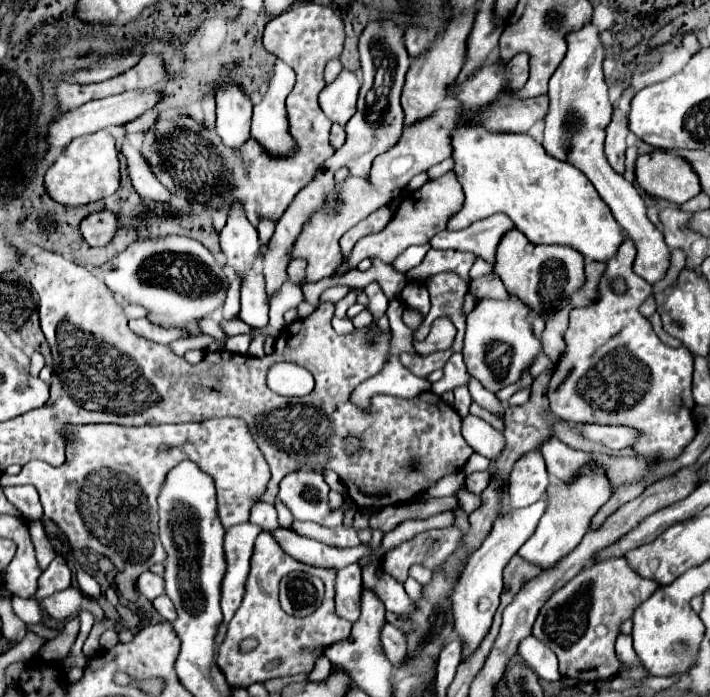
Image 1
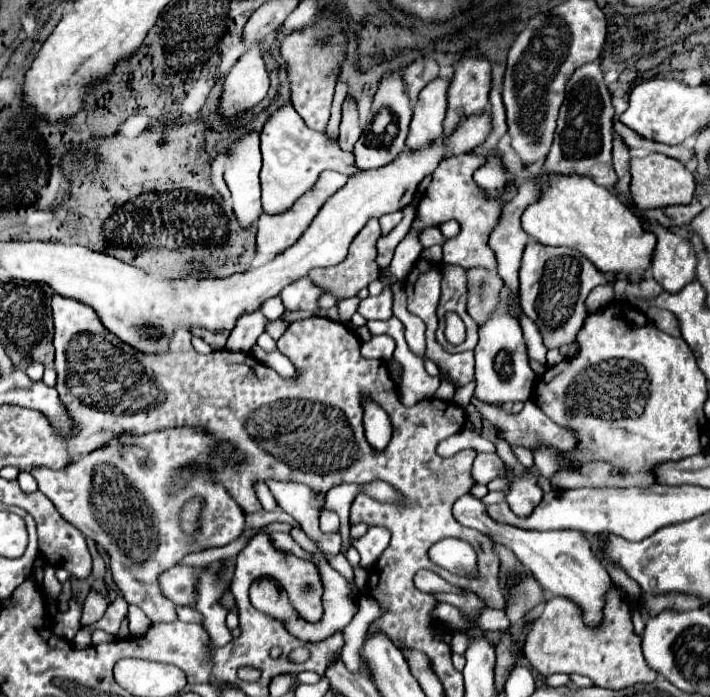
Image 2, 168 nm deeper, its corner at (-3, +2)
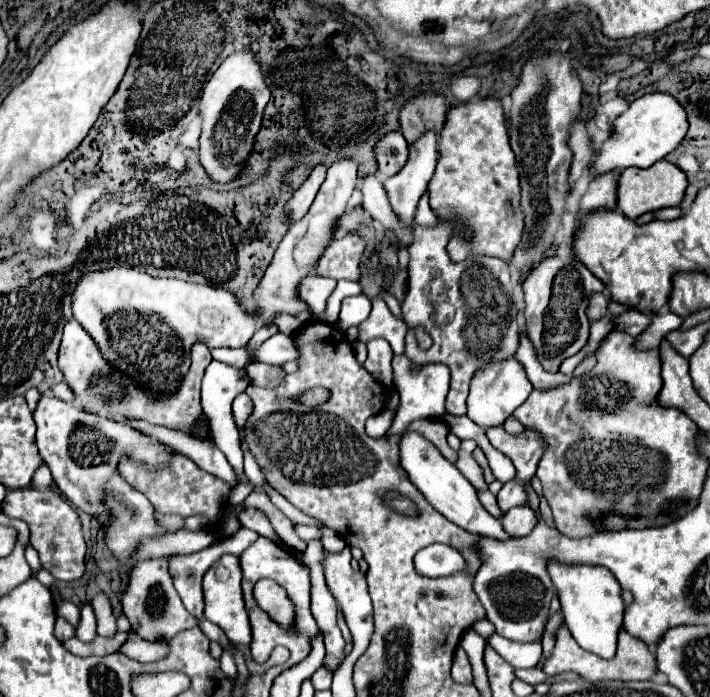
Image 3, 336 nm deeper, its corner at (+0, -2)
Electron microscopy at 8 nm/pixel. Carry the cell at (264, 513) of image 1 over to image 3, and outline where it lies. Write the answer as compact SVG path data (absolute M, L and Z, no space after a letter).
M212 361L206 369L206 375L202 379L202 409L204 413L210 417L210 429L212 429L212 437L216 447L226 455L228 463L236 469L238 473L238 483L244 483L248 477L244 475L242 469L242 449L240 449L240 435L234 423L234 415L232 415L232 401L238 393L242 393L248 387L248 375L244 371L238 371L226 363L220 361Z

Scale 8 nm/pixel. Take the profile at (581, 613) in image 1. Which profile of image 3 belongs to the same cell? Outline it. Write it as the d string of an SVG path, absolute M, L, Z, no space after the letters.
M560 627L558 631L558 637L556 637L556 647L552 651L552 655L546 659L544 663L544 673L546 675L556 675L556 673L562 673L562 671L576 671L580 673L586 681L610 681L610 679L622 679L622 681L648 681L654 671L656 671L656 661L654 661L654 655L652 651L642 645L642 641L636 641L632 635L624 633L624 629L620 629L620 637L618 637L618 653L614 659L600 659L596 655L590 655L588 651L584 651L576 641L574 637L570 635L568 627Z

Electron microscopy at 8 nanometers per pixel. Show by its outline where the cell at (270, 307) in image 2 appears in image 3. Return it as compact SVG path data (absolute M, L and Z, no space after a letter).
M278 317L278 321L276 321L276 325L278 325L278 329L284 333L284 335L296 335L302 327L304 327L304 323L300 321L300 319L296 319L296 317Z

